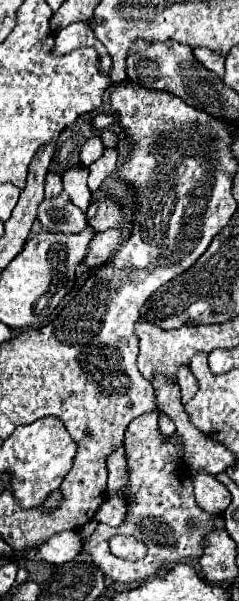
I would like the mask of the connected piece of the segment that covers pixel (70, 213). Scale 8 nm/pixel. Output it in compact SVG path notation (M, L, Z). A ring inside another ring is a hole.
M62 192L58 198L44 200L38 208L38 220L50 232L74 234L86 228L86 216L80 208L76 208L70 198Z

